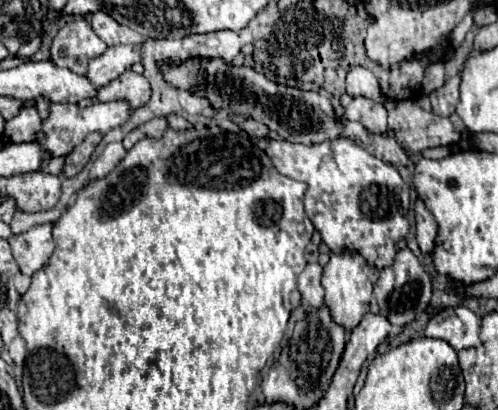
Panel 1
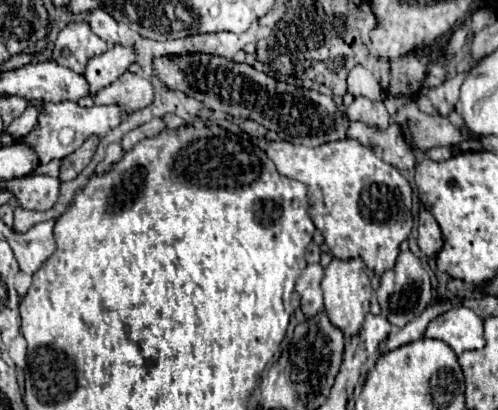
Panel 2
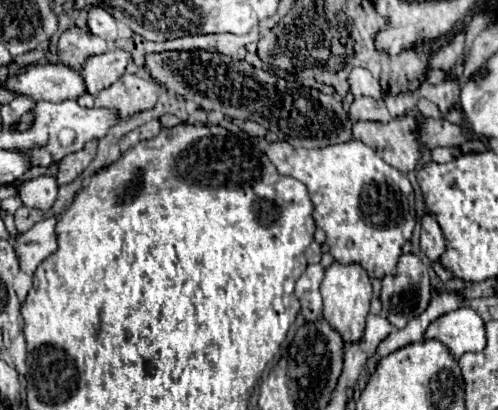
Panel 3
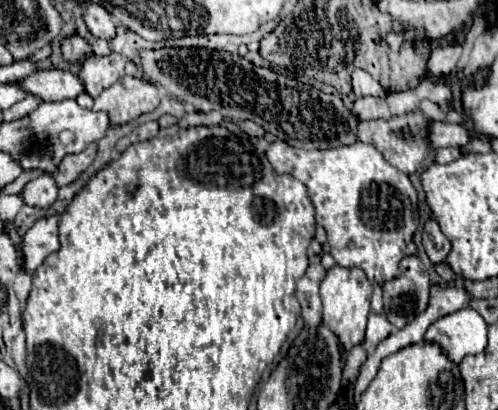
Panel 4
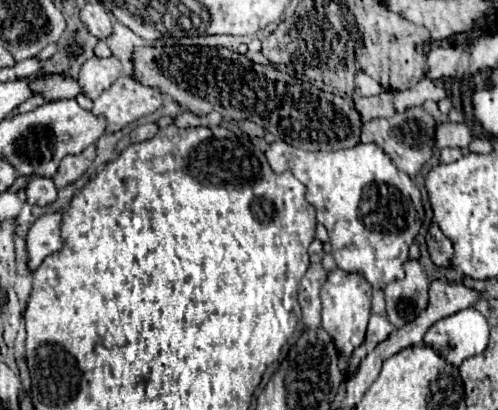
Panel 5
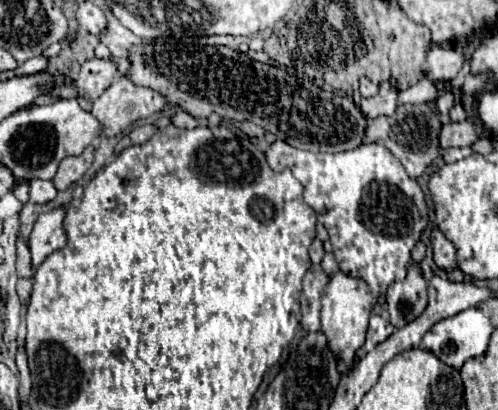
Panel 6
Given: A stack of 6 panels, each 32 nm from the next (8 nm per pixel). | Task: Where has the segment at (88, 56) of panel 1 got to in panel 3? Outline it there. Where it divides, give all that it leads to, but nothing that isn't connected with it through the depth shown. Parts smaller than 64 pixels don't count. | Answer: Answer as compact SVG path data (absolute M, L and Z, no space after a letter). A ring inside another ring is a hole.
M72 26L60 34L58 60L76 72L84 68L90 56L104 54L104 52L108 52L108 44L98 36L94 36L88 28Z

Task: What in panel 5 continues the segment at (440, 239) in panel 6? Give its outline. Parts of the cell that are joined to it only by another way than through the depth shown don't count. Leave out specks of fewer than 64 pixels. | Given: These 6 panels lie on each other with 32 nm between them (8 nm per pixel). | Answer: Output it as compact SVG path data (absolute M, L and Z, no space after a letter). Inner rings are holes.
M432 222L426 232L426 248L436 266L450 266L452 260L452 242L442 234L442 230Z

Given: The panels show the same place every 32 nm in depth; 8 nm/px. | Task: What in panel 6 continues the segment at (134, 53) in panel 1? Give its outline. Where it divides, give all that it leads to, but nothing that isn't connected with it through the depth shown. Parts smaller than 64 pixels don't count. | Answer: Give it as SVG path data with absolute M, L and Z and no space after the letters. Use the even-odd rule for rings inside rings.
M92 58L92 60L82 64L80 76L74 84L78 86L80 96L94 102L114 82L116 76L118 76L118 64L114 60Z

